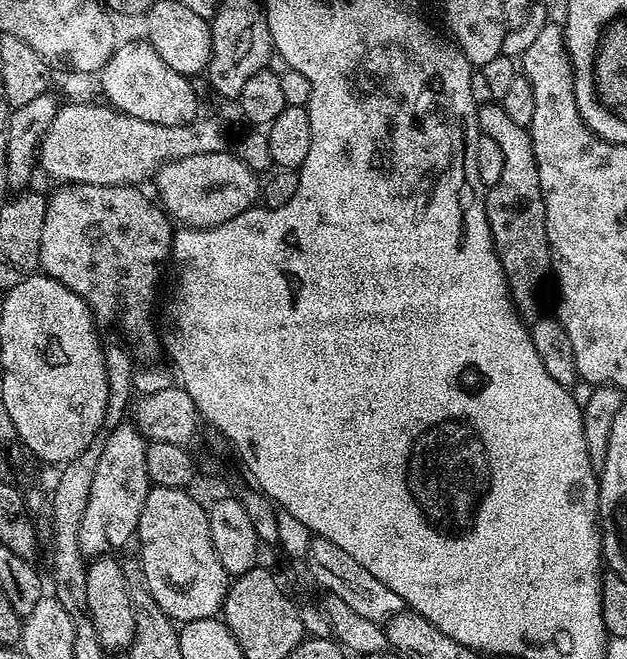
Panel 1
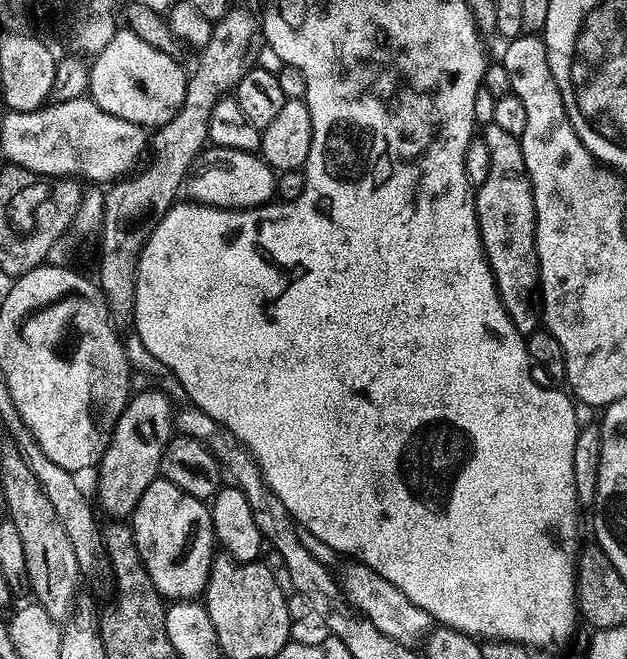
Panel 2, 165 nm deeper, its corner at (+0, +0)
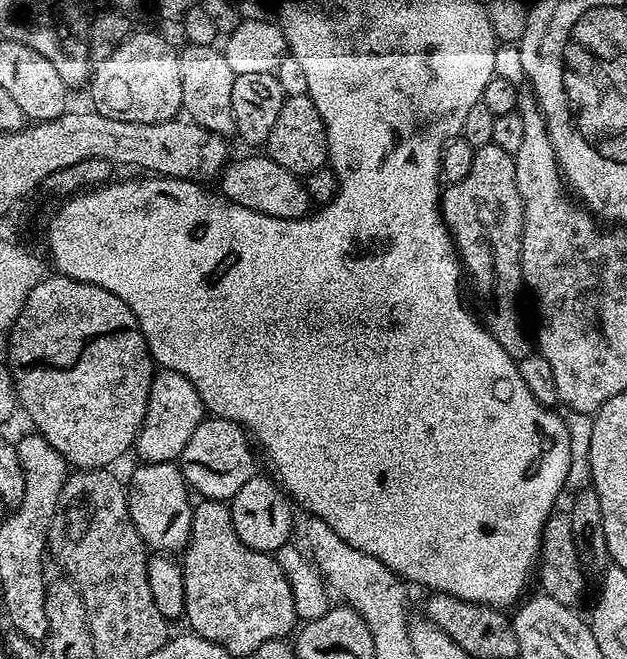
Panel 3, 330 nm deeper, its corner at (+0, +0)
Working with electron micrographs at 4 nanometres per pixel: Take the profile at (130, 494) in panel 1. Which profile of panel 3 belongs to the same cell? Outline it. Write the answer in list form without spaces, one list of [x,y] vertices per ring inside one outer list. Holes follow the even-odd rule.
[[[169,368],[157,371],[150,382],[146,414],[134,445],[135,455],[140,455],[139,459],[145,464],[170,464],[179,461],[182,450],[186,450],[186,442],[190,442],[190,434],[198,430],[205,418],[204,403],[190,378]]]

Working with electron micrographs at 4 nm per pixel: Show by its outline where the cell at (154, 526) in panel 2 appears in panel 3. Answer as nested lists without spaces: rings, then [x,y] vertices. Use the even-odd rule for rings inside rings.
[[[141,463],[139,467],[133,470],[132,481],[127,481],[126,484],[130,518],[134,522],[138,534],[153,553],[183,553],[190,538],[194,507],[194,500],[190,495],[188,483],[184,480],[184,475],[180,473],[179,467],[175,463]]]

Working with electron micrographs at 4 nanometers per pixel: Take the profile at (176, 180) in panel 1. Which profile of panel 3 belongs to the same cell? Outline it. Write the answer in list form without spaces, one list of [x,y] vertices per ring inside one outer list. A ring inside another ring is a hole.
[[[266,154],[244,156],[241,160],[229,159],[224,165],[224,171],[218,177],[219,184],[219,195],[238,206],[246,206],[246,210],[254,210],[258,214],[299,220],[310,212],[310,201],[303,179],[290,170],[282,170],[282,166],[278,166],[278,162],[274,162]]]

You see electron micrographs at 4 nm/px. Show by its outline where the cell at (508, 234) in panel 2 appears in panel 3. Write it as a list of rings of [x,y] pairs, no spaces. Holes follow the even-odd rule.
[[[489,143],[475,149],[473,154],[473,165],[469,174],[457,184],[448,184],[442,192],[442,215],[448,231],[452,233],[452,243],[470,277],[471,283],[479,291],[489,292],[492,300],[496,303],[496,308],[488,308],[482,315],[483,323],[486,325],[492,337],[499,342],[510,354],[513,360],[519,362],[534,351],[534,340],[528,337],[528,328],[524,325],[524,312],[520,309],[520,291],[525,291],[524,271],[520,261],[520,251],[522,250],[522,234],[524,233],[524,203],[522,194],[518,194],[518,182],[516,181],[516,158],[513,153],[501,150],[499,146]],[[486,246],[492,250],[494,258],[486,268],[482,270],[480,264],[484,260],[486,266]]]

